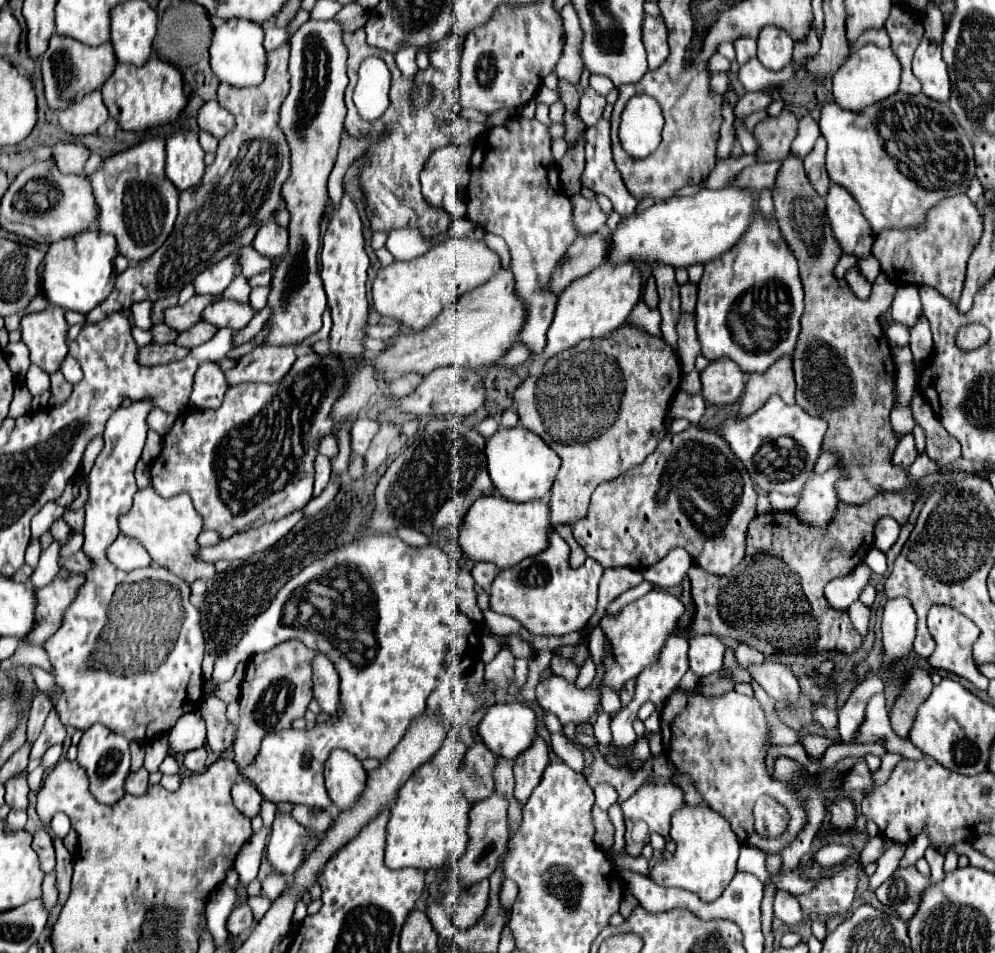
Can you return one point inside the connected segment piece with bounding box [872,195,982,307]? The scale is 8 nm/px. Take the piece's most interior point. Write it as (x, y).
(936, 254)

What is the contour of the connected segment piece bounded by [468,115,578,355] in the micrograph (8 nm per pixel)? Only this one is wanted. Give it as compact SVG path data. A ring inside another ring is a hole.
M514 115L504 125L488 131L484 143L474 151L470 163L474 175L470 177L470 185L468 185L468 219L476 225L482 225L484 231L500 235L506 241L512 257L512 271L518 283L516 289L522 299L526 297L526 305L528 305L528 319L520 333L520 341L524 341L530 347L530 351L538 355L546 345L546 331L552 325L554 309L558 303L558 295L550 291L552 273L556 271L556 265L566 253L566 249L578 237L572 216L572 203L562 193L558 183L558 171L554 169L548 127L538 123L536 119L528 121L520 115Z

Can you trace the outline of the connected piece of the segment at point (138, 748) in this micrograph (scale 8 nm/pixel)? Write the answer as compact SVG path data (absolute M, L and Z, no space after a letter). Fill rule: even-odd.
M132 743L130 751L132 751L132 769L140 769L144 763L144 745Z

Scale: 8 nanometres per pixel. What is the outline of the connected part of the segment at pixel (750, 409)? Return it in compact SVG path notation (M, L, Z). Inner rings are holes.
M782 357L766 373L752 373L748 377L744 395L740 399L738 417L748 417L750 413L756 413L772 395L780 395L790 405L794 403L794 391L796 381L792 371L792 359Z

